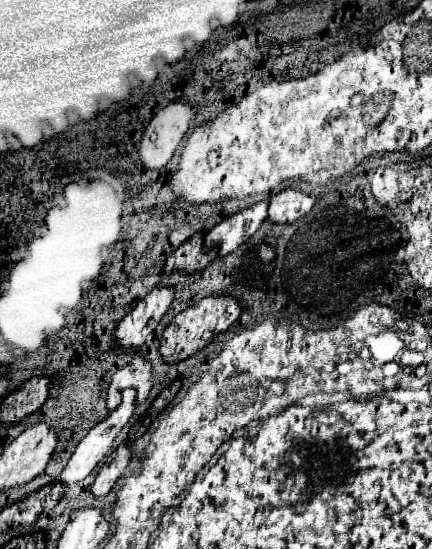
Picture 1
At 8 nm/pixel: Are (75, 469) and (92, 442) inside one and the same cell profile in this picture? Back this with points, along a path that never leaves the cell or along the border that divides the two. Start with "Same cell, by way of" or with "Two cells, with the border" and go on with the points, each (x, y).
Same cell, by way of (84, 456)

